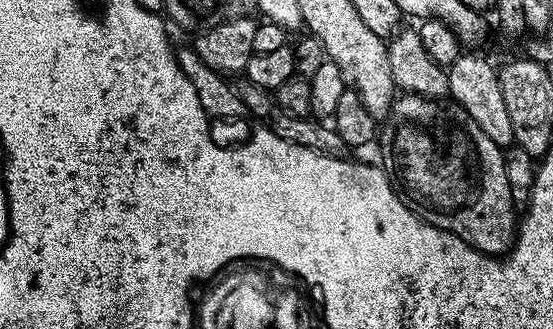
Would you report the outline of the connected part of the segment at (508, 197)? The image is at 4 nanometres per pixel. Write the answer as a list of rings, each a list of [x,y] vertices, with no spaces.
[[[412,93],[396,96],[391,111],[377,133],[377,146],[383,156],[381,168],[392,185],[401,186],[401,196],[419,220],[436,225],[446,233],[461,238],[482,253],[503,255],[510,250],[517,236],[517,206],[511,194],[511,184],[505,175],[505,153],[493,143],[477,123],[459,105],[430,101]]]

